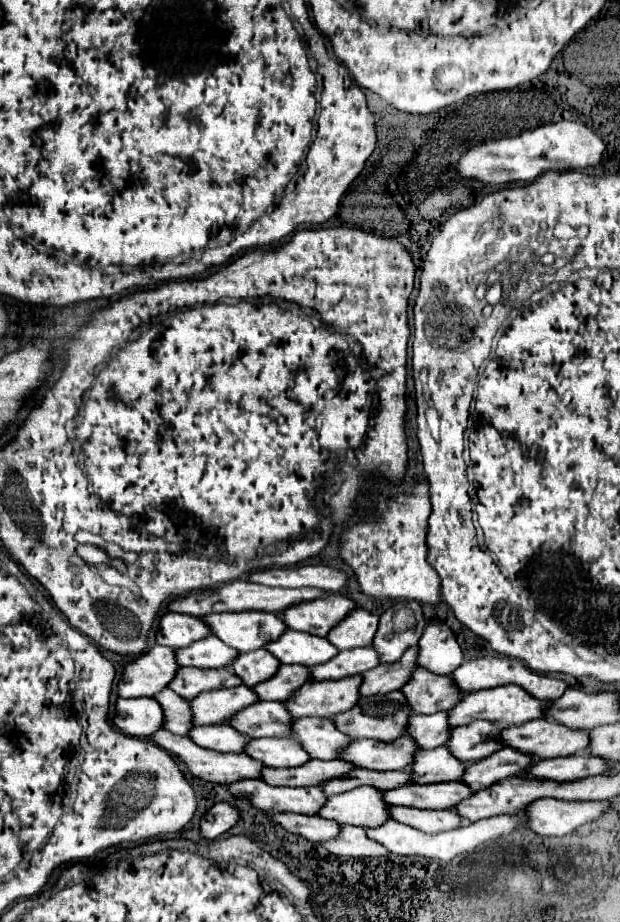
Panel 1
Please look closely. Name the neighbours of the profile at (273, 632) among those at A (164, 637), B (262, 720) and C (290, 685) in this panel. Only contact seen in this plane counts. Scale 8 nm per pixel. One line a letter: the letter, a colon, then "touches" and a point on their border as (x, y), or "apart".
A: touches (208, 624)
B: apart
C: apart

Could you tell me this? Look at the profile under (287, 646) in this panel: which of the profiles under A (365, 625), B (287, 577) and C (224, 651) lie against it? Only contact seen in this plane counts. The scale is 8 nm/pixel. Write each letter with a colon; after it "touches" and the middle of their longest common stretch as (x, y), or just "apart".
A: touches (332, 643)
B: apart
C: apart

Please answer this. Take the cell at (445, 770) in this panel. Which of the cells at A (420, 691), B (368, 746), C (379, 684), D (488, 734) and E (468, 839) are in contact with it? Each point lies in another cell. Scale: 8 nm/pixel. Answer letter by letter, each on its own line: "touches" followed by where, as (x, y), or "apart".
A: apart
B: touches (415, 756)
C: apart
D: touches (454, 755)
E: apart

